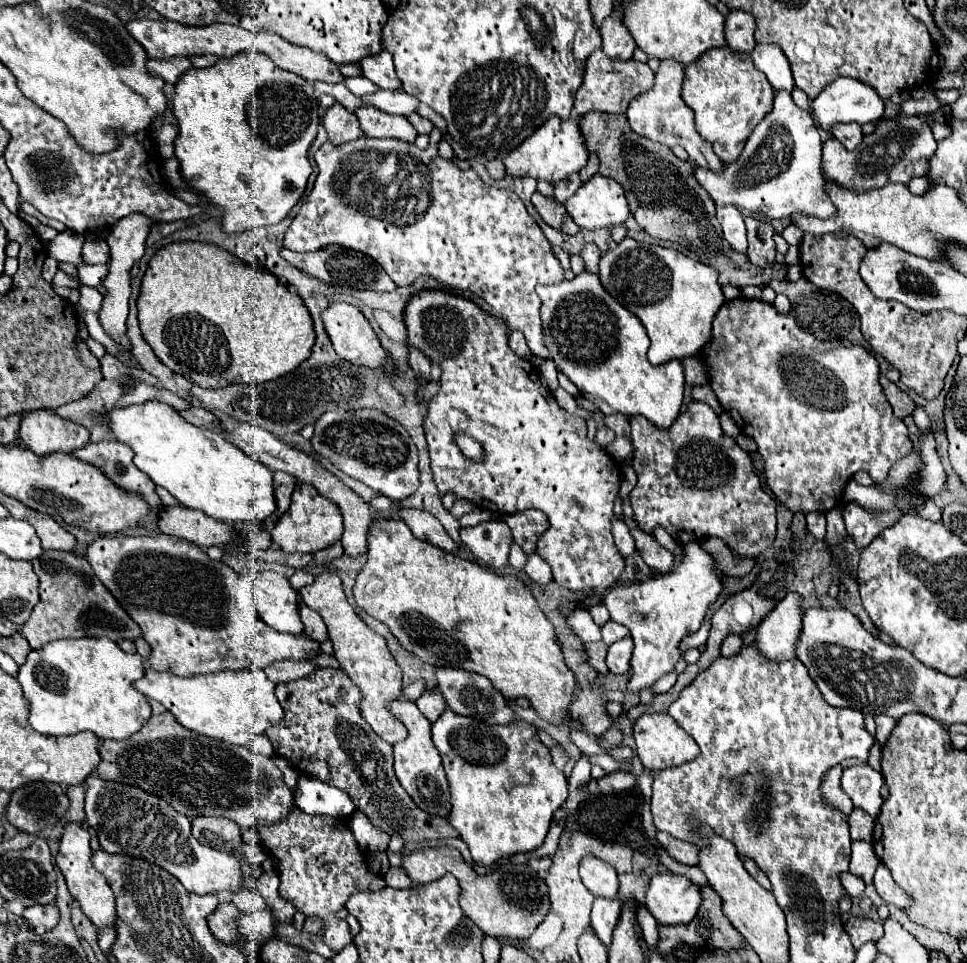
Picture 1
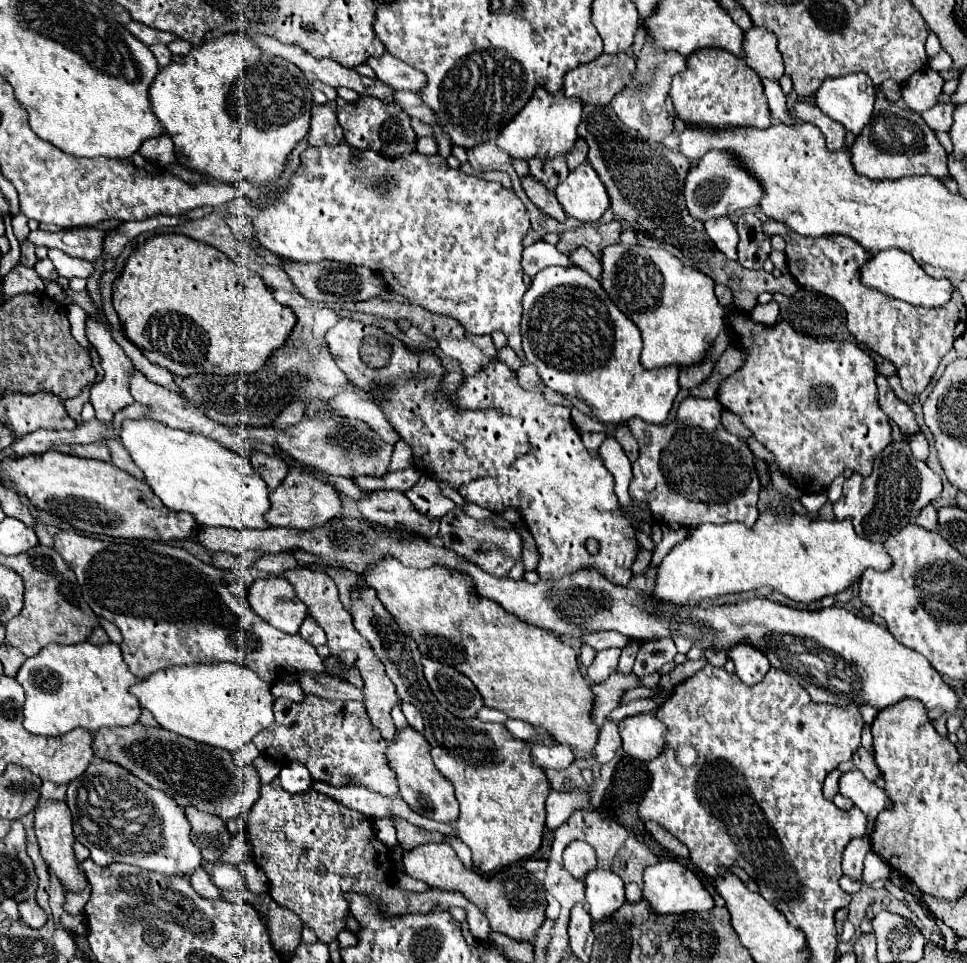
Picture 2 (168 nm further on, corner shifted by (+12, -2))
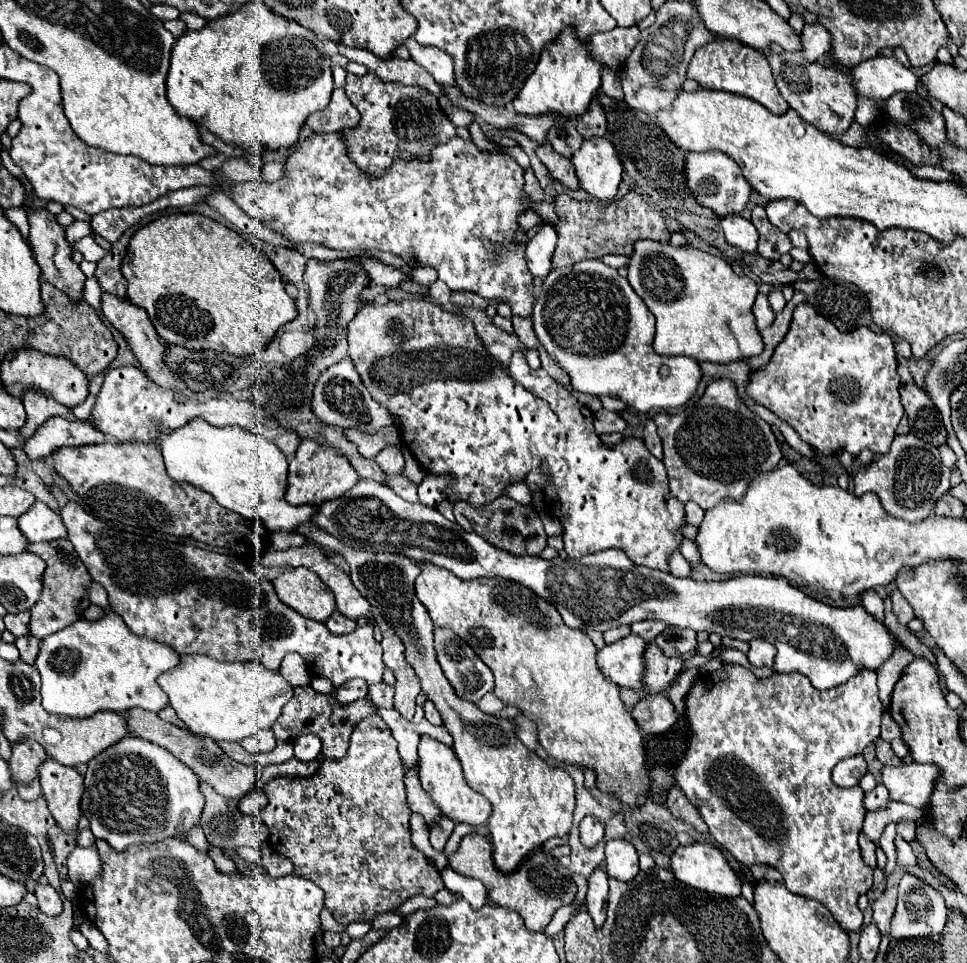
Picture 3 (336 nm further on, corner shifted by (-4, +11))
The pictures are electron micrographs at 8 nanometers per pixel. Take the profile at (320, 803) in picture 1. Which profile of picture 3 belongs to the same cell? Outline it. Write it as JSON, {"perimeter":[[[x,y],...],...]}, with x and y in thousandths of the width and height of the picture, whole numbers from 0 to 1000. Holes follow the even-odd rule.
{"perimeter":[[[312,762],[308,766],[304,766],[302,771],[304,775],[304,787],[310,789],[310,791],[321,791],[321,789],[327,789],[331,785],[331,777],[333,777],[333,771],[329,764],[325,762]]]}

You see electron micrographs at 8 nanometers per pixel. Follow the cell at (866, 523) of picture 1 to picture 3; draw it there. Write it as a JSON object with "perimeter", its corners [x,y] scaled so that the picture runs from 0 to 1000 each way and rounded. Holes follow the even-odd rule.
{"perimeter":[[[937,451],[927,453],[920,469],[904,471],[902,480],[891,484],[883,494],[883,513],[891,515],[896,511],[908,513],[914,530],[918,534],[931,536],[939,542],[947,542],[960,538],[966,530],[970,517],[974,517],[982,509],[982,488],[976,486],[972,478],[970,465],[956,461],[956,457]]]}

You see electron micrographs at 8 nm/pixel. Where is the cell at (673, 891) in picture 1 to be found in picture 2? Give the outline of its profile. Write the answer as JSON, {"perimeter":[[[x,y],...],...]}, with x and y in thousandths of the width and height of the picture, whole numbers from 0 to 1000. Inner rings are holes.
{"perimeter":[[[680,894],[674,900],[666,902],[666,919],[664,919],[664,934],[670,936],[672,944],[680,950],[703,950],[703,948],[724,948],[738,942],[738,936],[726,915],[720,911],[718,904],[707,900],[701,894]]]}

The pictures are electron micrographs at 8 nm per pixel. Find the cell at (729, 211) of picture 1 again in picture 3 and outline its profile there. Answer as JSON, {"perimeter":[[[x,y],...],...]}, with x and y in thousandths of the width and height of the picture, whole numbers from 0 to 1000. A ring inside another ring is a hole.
{"perimeter":[[[751,224],[751,226],[747,226],[747,237],[749,237],[749,243],[751,243],[753,251],[763,251],[763,255],[769,258],[771,262],[782,260],[784,241],[782,241],[782,237],[776,228],[761,226],[761,224]]]}

